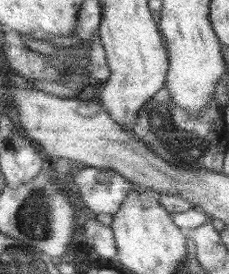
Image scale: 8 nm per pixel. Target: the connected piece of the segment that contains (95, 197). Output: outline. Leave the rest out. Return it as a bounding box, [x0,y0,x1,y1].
[70,167,133,216]

